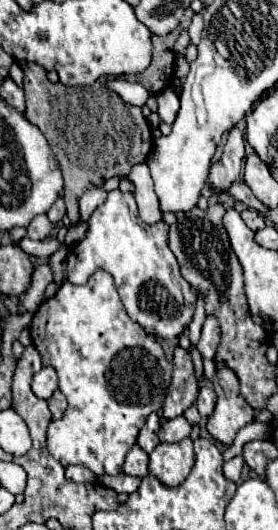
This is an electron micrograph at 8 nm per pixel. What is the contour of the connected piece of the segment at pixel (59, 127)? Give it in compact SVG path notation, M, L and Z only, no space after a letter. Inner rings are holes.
M25 62L23 72L23 90L27 102L25 116L43 132L61 166L65 180L63 198L67 202L67 216L71 224L77 224L79 198L85 190L101 186L109 176L117 174L117 166L121 166L121 174L129 174L133 164L147 160L153 148L151 126L143 118L141 108L123 104L121 96L117 96L117 92L113 92L103 80L97 80L91 86L71 88L61 82L49 82L45 68L41 68L39 64ZM127 160L131 162L131 166L125 164Z

